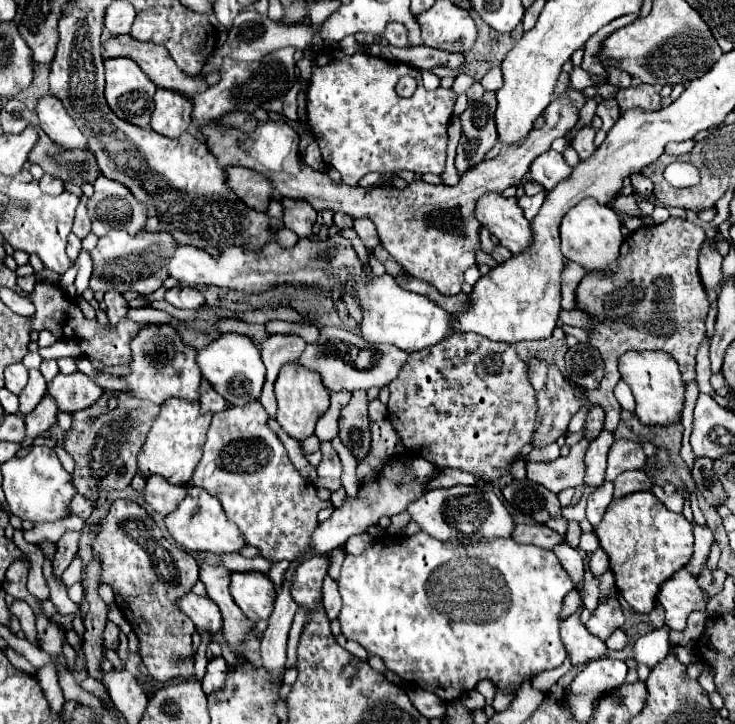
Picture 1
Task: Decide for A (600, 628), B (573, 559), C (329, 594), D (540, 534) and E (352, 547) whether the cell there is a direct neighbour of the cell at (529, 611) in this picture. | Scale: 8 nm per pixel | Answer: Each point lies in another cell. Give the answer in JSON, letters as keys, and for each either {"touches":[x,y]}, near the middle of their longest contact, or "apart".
{"A":"apart","B":{"touches":[564,568]},"C":{"touches":[340,597]},"D":{"touches":[530,544]},"E":{"touches":[362,552]}}

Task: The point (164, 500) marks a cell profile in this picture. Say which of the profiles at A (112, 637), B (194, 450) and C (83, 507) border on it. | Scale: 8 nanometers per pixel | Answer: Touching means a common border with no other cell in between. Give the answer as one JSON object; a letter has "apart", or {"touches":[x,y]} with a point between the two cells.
{"A":"apart","B":{"touches":[166,480]},"C":"apart"}

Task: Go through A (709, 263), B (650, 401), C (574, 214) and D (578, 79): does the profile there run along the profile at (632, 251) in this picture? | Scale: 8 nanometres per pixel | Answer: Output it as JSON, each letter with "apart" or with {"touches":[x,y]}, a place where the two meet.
{"A":{"touches":[697,264]},"B":{"touches":[651,350]},"C":{"touches":[617,265]},"D":"apart"}

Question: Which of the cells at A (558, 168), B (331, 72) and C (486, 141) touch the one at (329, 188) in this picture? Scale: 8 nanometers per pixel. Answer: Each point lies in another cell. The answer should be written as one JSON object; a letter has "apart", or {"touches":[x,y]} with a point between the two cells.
{"A":{"touches":[534,160]},"B":{"touches":[348,184]},"C":{"touches":[471,167]}}

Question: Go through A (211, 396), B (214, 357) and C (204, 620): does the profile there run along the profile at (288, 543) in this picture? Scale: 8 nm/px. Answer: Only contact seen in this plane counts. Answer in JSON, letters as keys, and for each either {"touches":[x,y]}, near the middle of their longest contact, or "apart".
{"A":{"touches":[222,410]},"B":{"touches":[245,403]},"C":"apart"}

